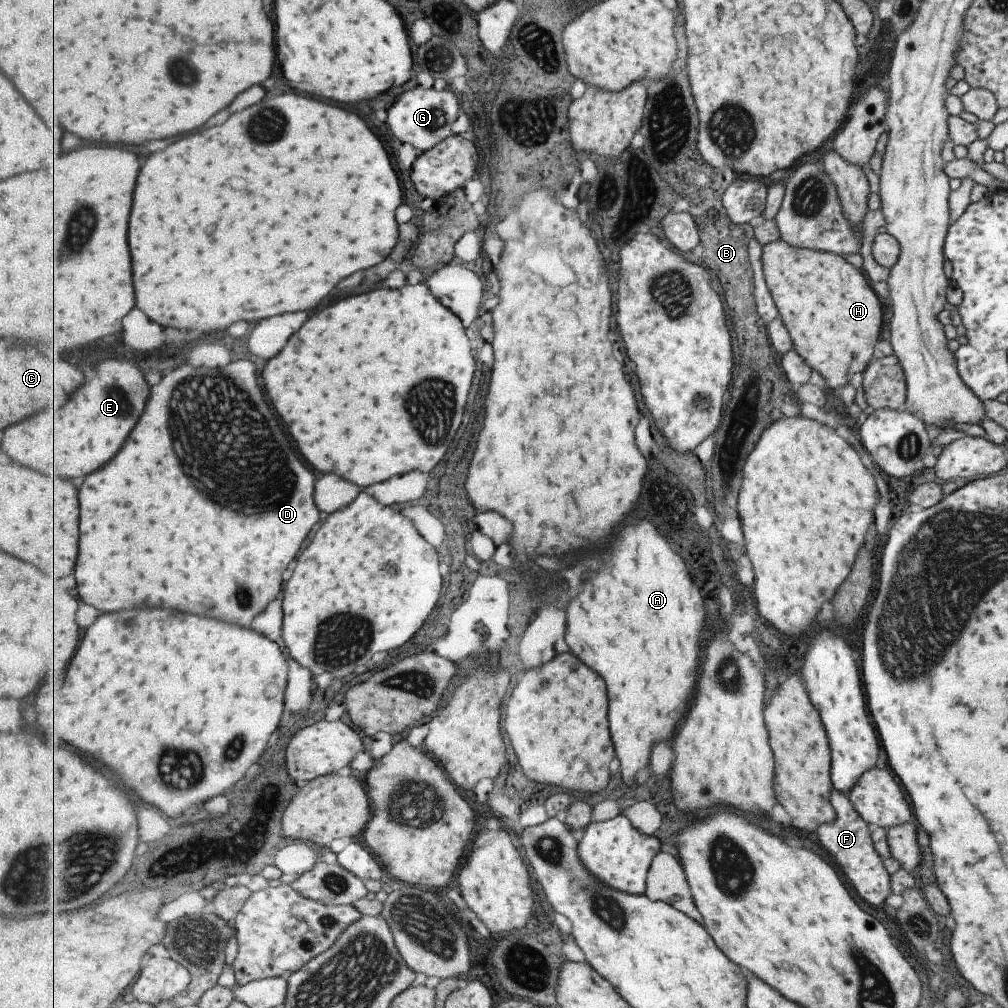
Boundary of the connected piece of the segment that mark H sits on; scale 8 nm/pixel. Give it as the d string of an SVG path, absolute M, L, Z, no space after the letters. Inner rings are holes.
M782 237L763 248L766 281L781 319L784 322L787 320L787 329L795 340L794 350L803 356L805 362L809 362L811 370L823 378L824 389L834 391L839 386L845 386L851 376L863 372L873 356L873 346L878 342L881 330L882 301L873 294L863 274L849 266L840 255L799 248Z

